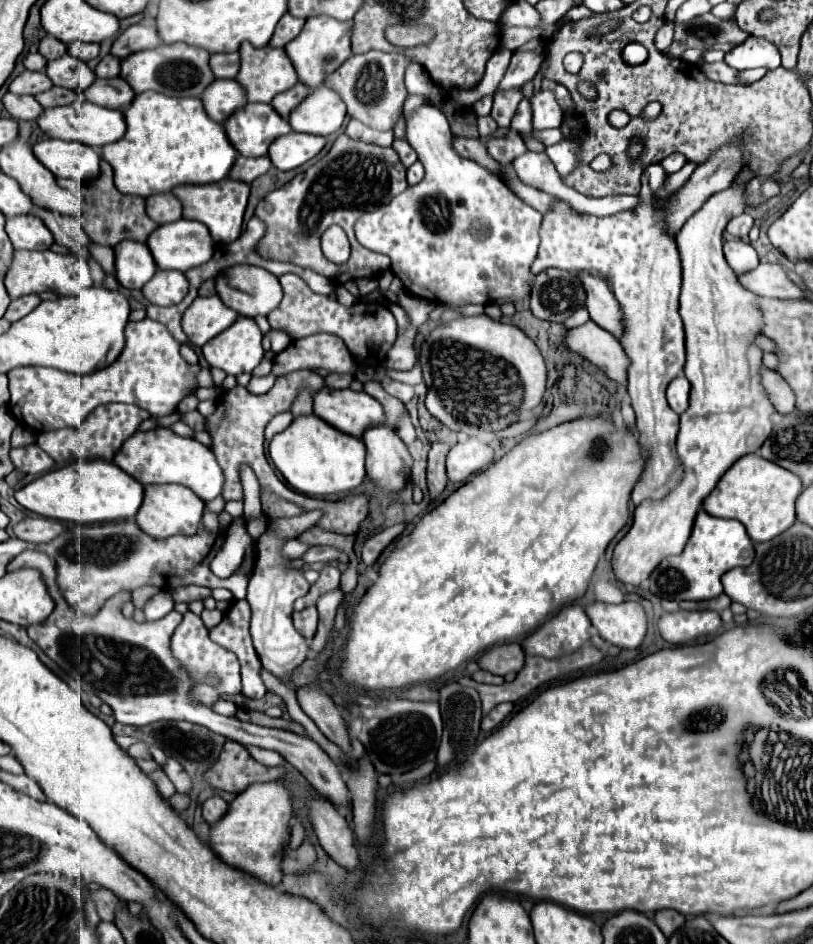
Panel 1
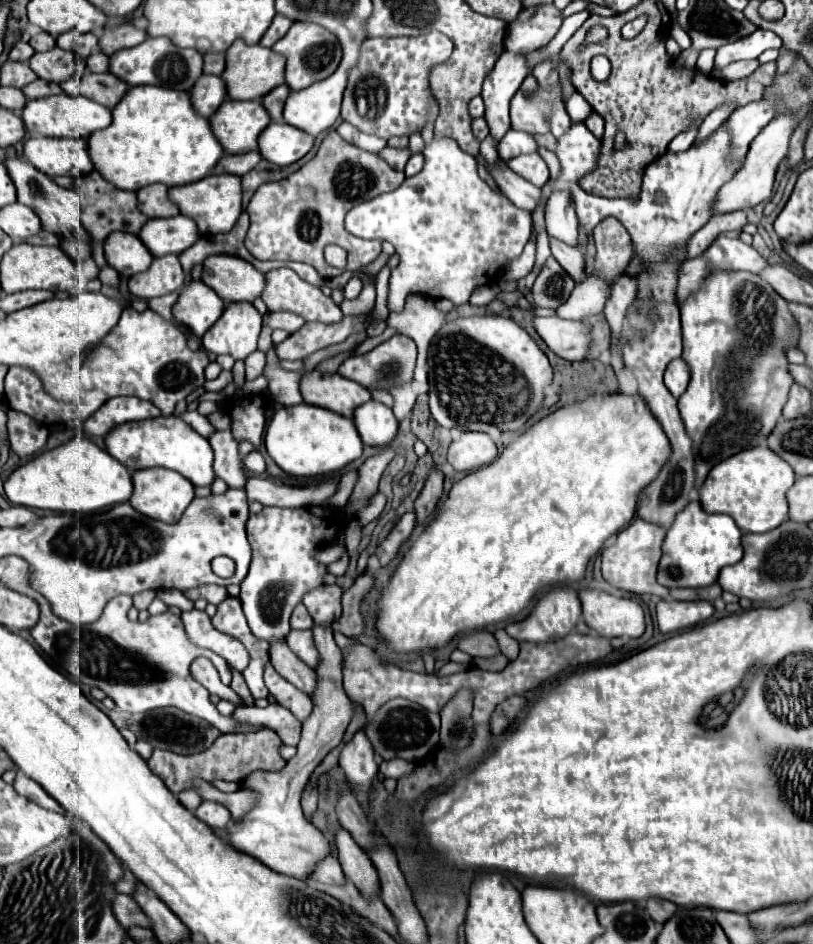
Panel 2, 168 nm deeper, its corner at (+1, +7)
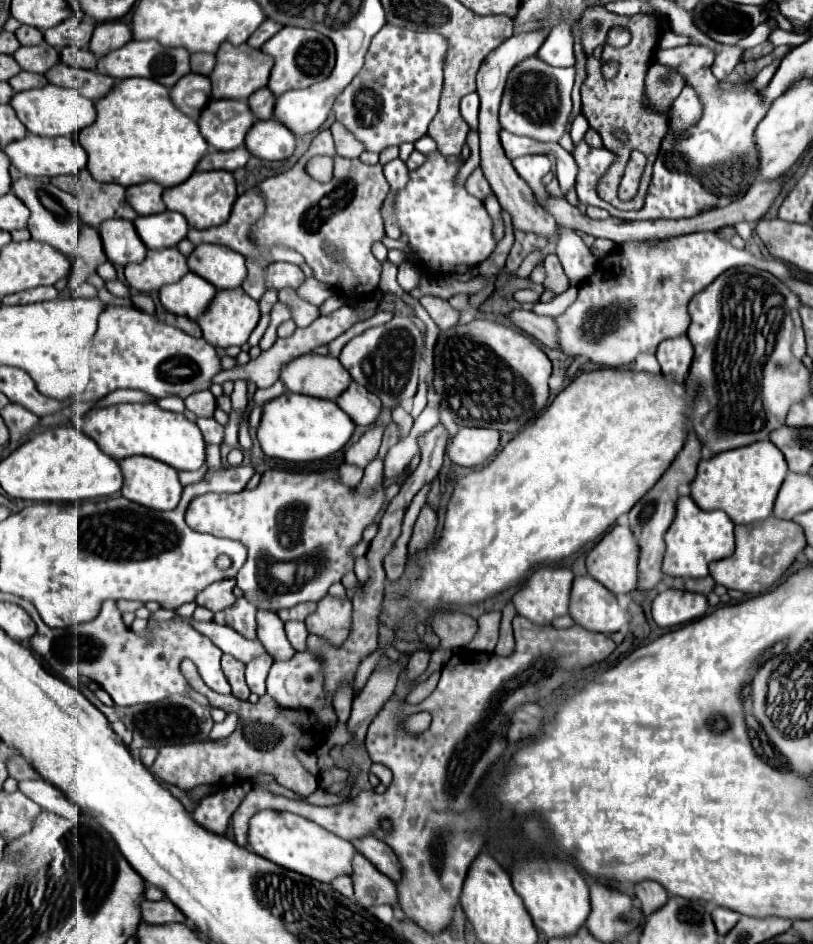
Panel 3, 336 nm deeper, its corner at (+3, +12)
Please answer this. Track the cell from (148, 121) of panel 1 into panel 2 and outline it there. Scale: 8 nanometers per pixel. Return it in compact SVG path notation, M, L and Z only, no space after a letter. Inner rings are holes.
M138 85L130 87L126 97L112 109L112 125L92 133L88 139L88 153L94 161L94 167L118 189L138 191L150 183L164 183L166 187L186 185L206 177L214 165L222 159L224 147L216 139L212 125L206 117L198 115L192 107L190 93L178 93L176 89Z

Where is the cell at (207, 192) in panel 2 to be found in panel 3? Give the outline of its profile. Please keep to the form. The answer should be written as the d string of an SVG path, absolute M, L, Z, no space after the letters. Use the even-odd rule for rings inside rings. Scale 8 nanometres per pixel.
M224 170L195 171L186 182L164 190L164 204L168 210L180 212L192 228L204 230L210 226L224 224L224 220L228 220L236 196L238 196L236 182L230 172Z

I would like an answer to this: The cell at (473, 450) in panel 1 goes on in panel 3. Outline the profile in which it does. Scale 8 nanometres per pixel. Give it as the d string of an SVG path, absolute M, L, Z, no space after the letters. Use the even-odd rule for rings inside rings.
M462 428L448 444L448 456L458 466L480 466L500 446L500 432L492 428Z

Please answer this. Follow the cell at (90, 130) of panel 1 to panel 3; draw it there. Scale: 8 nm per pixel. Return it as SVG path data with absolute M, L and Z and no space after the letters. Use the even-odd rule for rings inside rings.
M46 84L44 88L24 90L20 94L16 92L10 100L10 106L14 108L16 116L26 126L26 130L38 136L74 136L96 120L96 108L92 100L80 96L76 90L52 84Z

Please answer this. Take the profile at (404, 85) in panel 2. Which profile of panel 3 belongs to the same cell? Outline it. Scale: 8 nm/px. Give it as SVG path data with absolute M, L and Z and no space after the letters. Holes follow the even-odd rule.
M384 24L372 38L364 68L334 102L334 116L368 152L416 142L428 130L442 92L442 66L448 44L436 32L412 32Z

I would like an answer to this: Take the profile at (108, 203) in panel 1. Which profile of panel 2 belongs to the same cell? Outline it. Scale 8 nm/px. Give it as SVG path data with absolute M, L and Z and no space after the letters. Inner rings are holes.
M94 171L88 173L84 179L84 211L82 211L82 223L86 227L86 231L90 233L90 237L94 241L104 241L104 237L108 237L114 231L128 231L128 233L138 233L142 229L142 225L148 221L148 217L138 209L138 201L136 201L136 193L134 191L120 191L116 189L112 183L104 181L104 177Z

